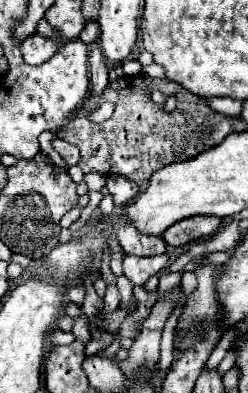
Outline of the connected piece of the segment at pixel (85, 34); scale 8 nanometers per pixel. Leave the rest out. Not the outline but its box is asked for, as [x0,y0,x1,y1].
[79,22,99,44]

